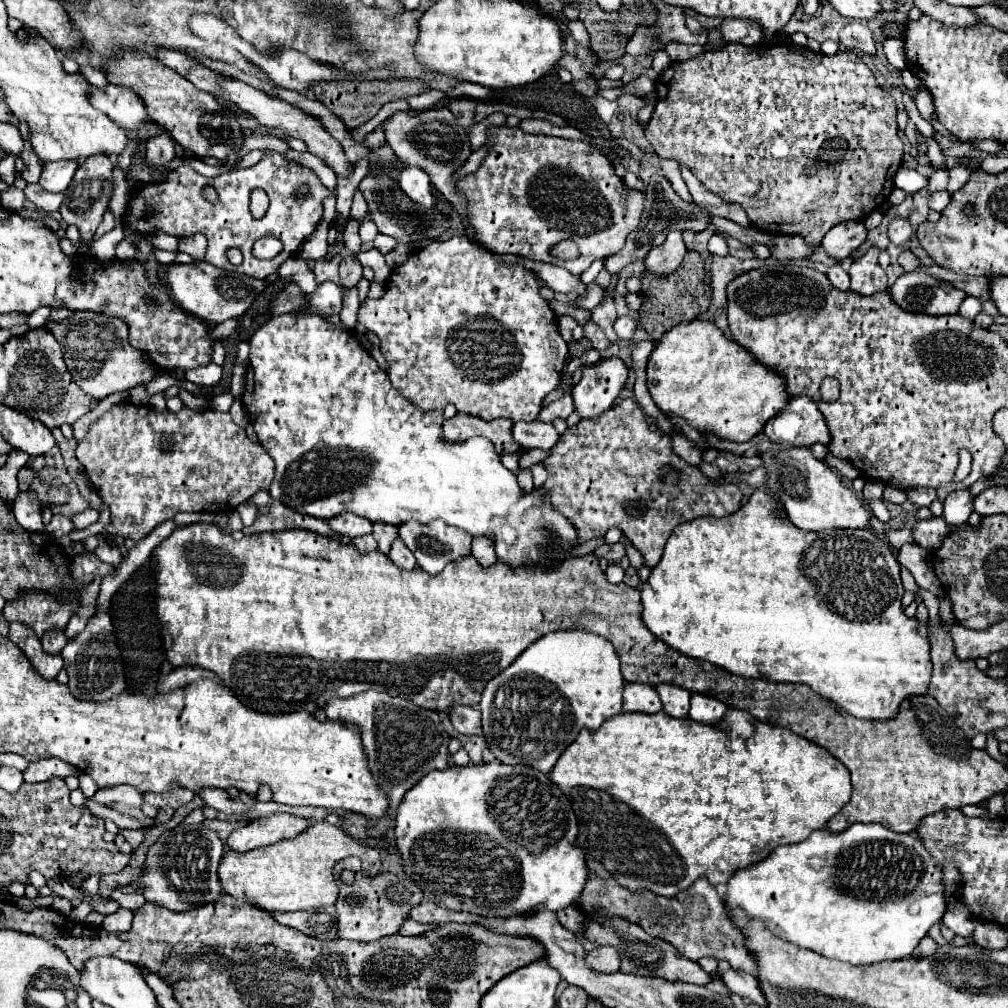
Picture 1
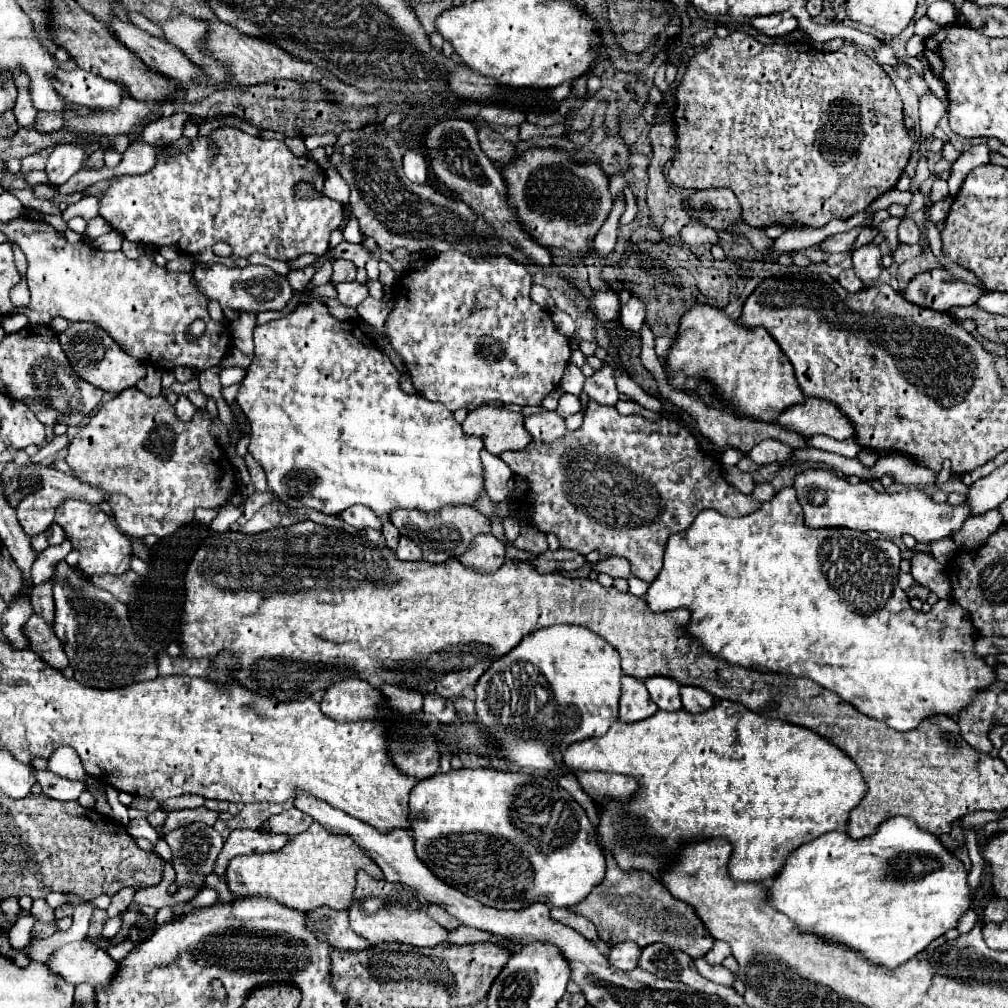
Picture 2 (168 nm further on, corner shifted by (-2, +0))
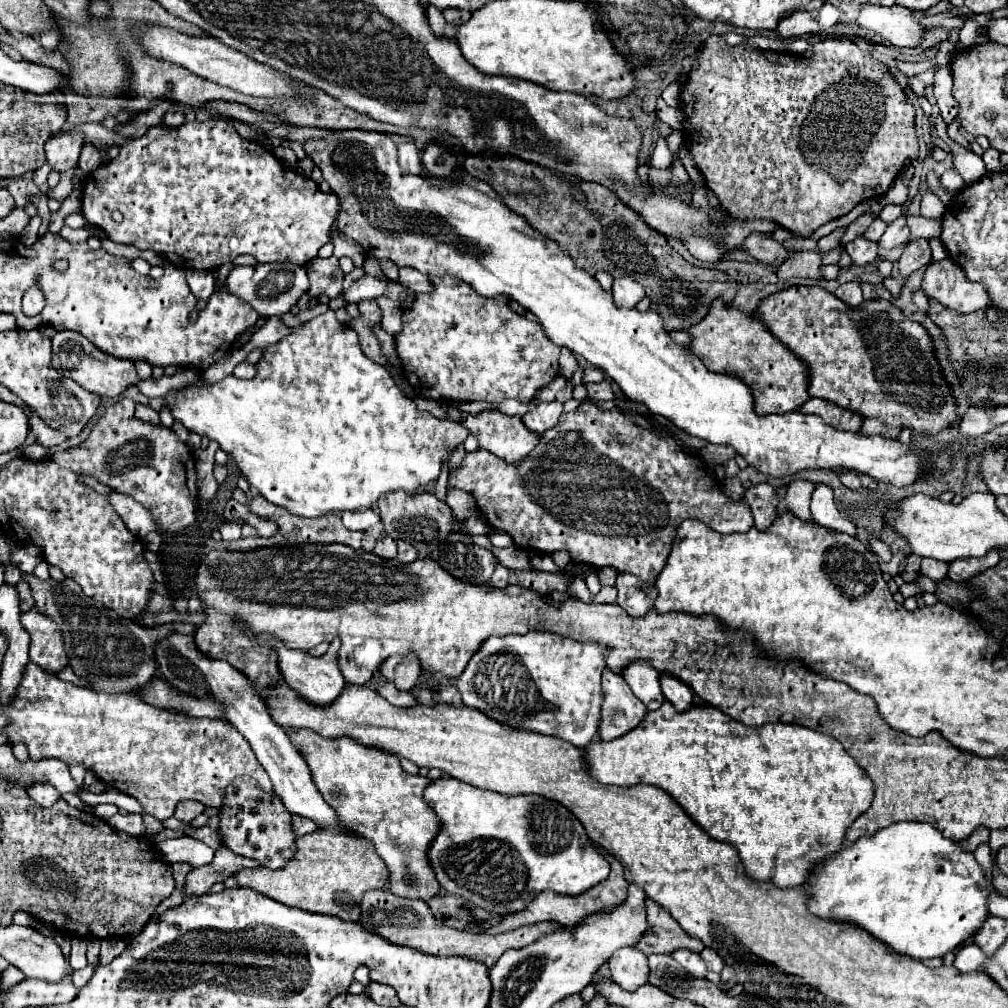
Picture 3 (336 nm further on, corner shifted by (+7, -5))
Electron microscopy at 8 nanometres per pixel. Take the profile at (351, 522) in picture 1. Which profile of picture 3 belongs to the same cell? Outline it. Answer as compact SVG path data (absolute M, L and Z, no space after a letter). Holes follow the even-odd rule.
M364 510L364 512L342 512L342 522L348 530L370 530L380 522L380 516L376 510Z

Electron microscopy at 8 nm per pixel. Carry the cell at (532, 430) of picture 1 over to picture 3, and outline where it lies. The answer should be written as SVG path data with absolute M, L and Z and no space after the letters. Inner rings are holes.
M542 402L534 410L522 416L522 422L526 428L534 434L544 434L546 430L554 428L558 424L558 418L562 416L562 404L560 402Z

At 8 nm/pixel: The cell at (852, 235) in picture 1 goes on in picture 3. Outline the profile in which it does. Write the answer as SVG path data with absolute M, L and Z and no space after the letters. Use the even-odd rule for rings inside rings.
M876 218L874 220L874 224L864 232L864 236L868 238L868 240L874 240L874 242L878 242L878 238L880 238L880 234L886 230L886 222L882 222L880 218Z

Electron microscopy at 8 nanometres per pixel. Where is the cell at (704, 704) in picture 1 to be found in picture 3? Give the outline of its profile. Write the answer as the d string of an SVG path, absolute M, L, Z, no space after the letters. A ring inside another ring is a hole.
M662 674L660 676L660 684L662 684L662 692L664 696L672 702L672 706L678 710L678 712L684 712L688 708L692 708L692 700L694 700L694 694L688 686L684 686L682 682L678 682L678 678L670 676L670 674Z

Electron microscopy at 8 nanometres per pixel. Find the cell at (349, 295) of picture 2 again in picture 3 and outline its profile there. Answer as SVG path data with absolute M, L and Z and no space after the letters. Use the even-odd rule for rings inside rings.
M366 274L360 280L354 280L352 286L342 296L348 304L352 304L352 302L360 302L360 300L376 300L378 296L384 294L384 290L386 290L384 280L378 280L370 274Z

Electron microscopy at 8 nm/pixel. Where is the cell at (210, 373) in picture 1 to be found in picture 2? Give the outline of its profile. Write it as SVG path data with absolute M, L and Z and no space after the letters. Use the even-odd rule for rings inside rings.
M229 367L229 369L223 369L219 379L221 379L221 385L223 387L229 387L229 385L235 385L235 383L241 383L247 375L247 369L243 367Z

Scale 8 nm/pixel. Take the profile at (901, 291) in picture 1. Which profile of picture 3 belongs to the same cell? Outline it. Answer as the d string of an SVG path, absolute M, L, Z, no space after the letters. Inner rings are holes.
M950 258L932 262L922 278L922 292L928 300L936 300L958 314L970 314L990 304L986 288L976 282L968 282L962 268Z

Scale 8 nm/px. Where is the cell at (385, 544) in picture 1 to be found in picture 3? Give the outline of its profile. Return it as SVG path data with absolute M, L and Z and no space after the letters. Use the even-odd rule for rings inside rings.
M388 534L382 536L382 538L378 538L378 540L376 540L374 554L376 554L376 556L382 556L382 558L388 558L388 560L394 558L394 556L396 556L396 540L390 538Z

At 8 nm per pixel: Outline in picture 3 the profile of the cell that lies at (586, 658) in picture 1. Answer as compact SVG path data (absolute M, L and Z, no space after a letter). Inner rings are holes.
M530 630L524 636L488 638L468 662L456 686L468 708L486 714L502 726L558 736L576 748L586 748L598 736L602 672L604 650L598 644Z

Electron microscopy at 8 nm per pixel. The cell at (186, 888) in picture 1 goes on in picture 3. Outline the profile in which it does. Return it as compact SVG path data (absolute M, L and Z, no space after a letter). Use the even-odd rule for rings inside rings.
M192 836L162 840L156 844L156 850L162 856L162 860L166 860L166 862L170 862L170 864L186 862L192 868L200 868L204 864L210 864L214 858L214 850Z

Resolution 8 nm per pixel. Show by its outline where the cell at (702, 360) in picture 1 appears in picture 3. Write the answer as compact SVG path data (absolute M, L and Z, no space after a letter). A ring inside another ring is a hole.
M714 300L708 314L698 324L690 326L688 334L690 354L702 358L702 362L708 364L708 370L740 378L750 388L756 414L786 414L800 408L810 398L806 366L760 326L758 318L734 310L722 300Z

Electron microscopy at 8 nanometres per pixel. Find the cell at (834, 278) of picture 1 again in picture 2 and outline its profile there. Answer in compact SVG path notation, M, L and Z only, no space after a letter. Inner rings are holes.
M847 269L847 271L841 271L839 275L839 283L843 289L847 289L849 293L857 293L863 289L863 281L855 275L853 269Z

